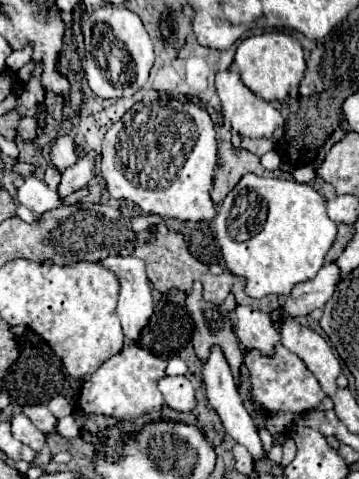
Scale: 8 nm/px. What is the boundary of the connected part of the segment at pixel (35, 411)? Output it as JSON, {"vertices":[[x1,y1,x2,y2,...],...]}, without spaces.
{"vertices":[[26,405,22,407,22,413,42,431,42,433,50,433,56,427,56,417,54,413,46,407,46,405]]}

